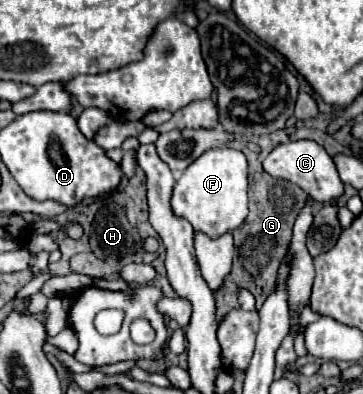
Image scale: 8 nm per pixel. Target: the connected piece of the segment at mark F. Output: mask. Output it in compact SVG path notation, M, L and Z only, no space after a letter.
M210 148L196 158L176 180L172 194L172 208L178 216L186 218L196 230L216 238L224 232L236 230L248 214L248 168L246 156L234 148Z

